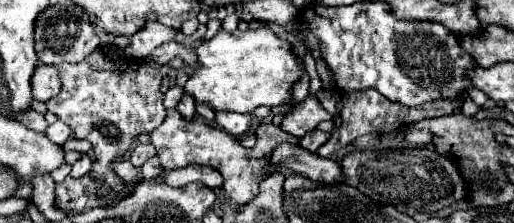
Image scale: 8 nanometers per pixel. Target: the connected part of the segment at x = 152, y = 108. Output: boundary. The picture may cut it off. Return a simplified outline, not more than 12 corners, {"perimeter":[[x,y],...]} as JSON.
{"perimeter":[[176,41],[144,59],[98,47],[56,65],[46,101],[94,147],[92,175],[114,173],[140,133],[164,121],[158,67],[197,55]]}

